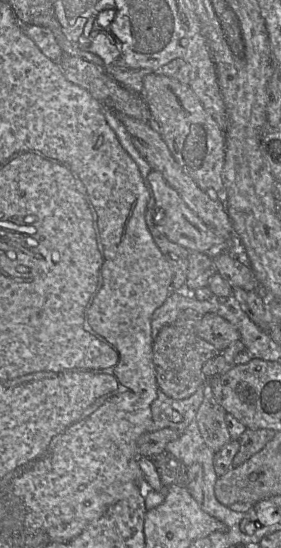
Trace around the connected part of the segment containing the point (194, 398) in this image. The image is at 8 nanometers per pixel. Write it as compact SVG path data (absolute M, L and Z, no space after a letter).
M200 386L191 397L183 400L172 399L159 388L158 396L151 405L152 425L149 431L170 428L182 434L196 418L204 399L205 386Z

